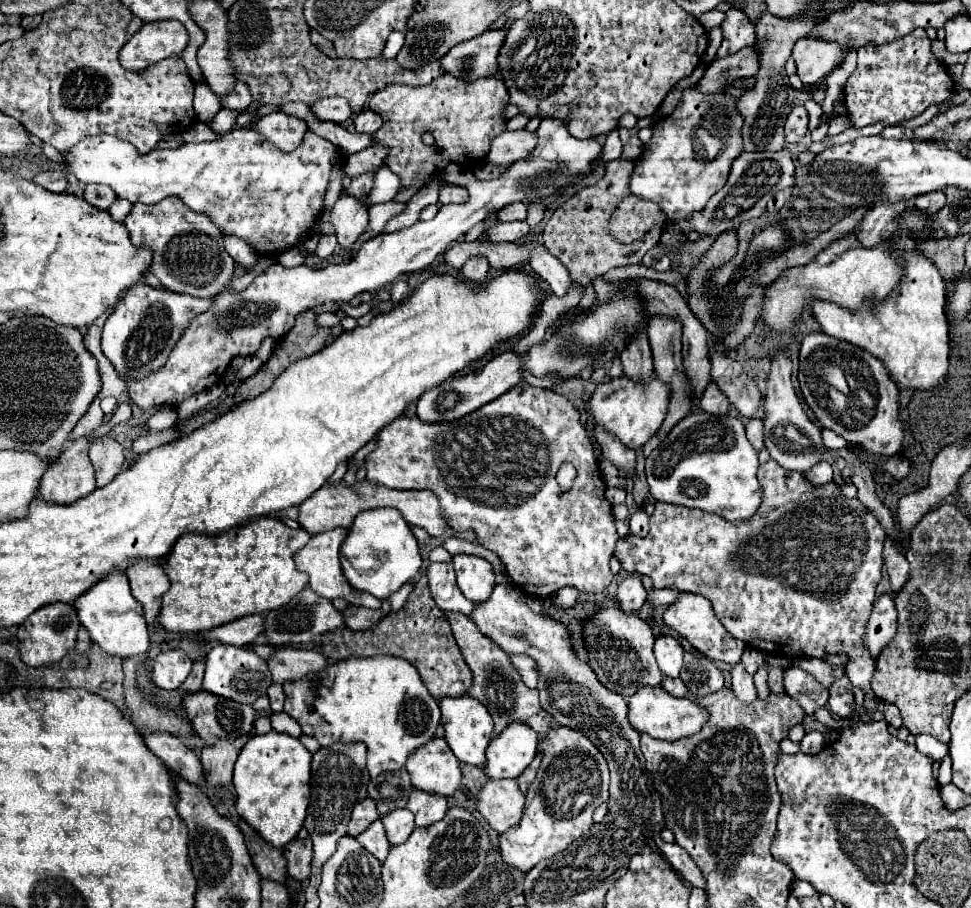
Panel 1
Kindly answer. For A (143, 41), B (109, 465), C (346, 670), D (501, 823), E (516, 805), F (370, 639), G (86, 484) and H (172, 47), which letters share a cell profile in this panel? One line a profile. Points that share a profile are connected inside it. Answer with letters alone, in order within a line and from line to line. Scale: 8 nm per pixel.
A H
B
C
D E
F
G

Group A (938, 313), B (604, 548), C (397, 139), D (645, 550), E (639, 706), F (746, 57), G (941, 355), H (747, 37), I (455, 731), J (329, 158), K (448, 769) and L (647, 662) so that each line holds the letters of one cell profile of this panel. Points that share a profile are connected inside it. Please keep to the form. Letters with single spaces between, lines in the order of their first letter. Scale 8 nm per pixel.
A G
B
C
D
E
F
H
I
J
K
L

